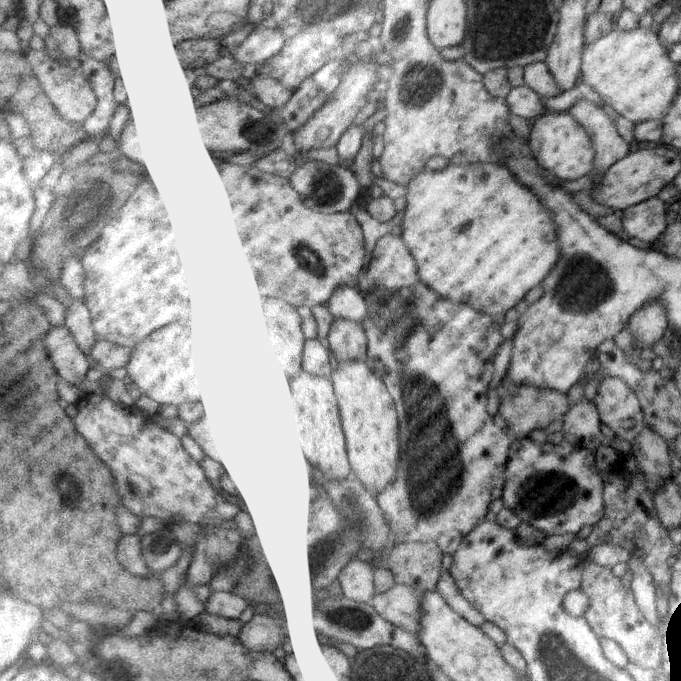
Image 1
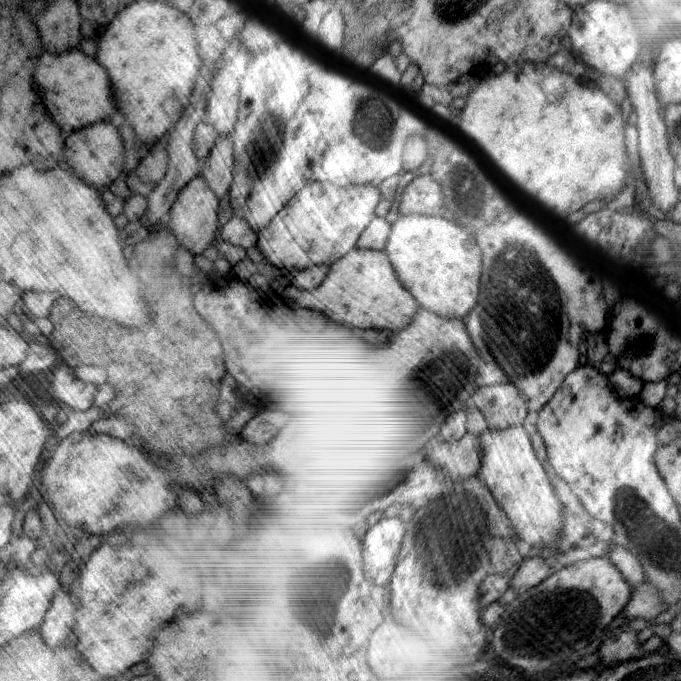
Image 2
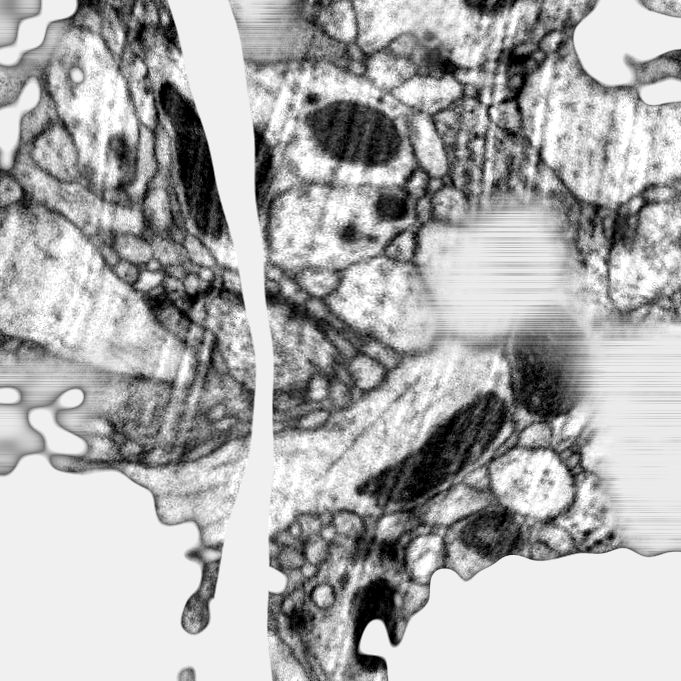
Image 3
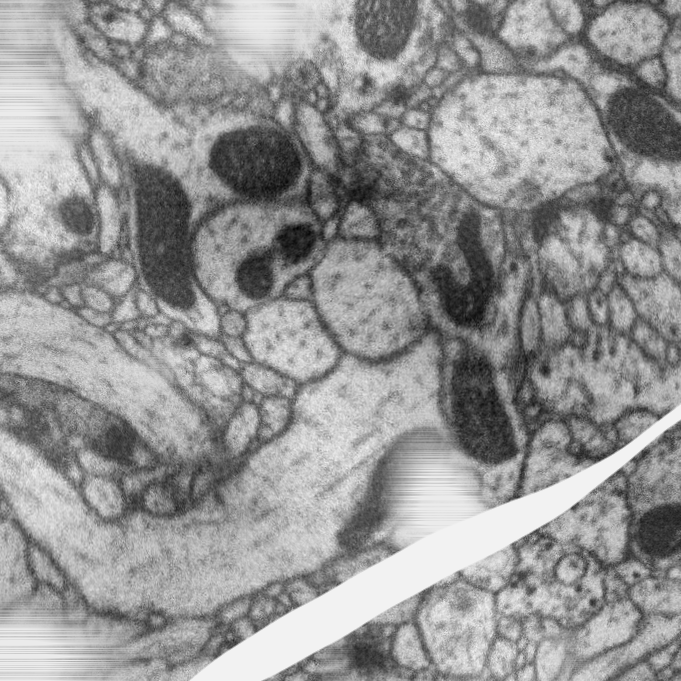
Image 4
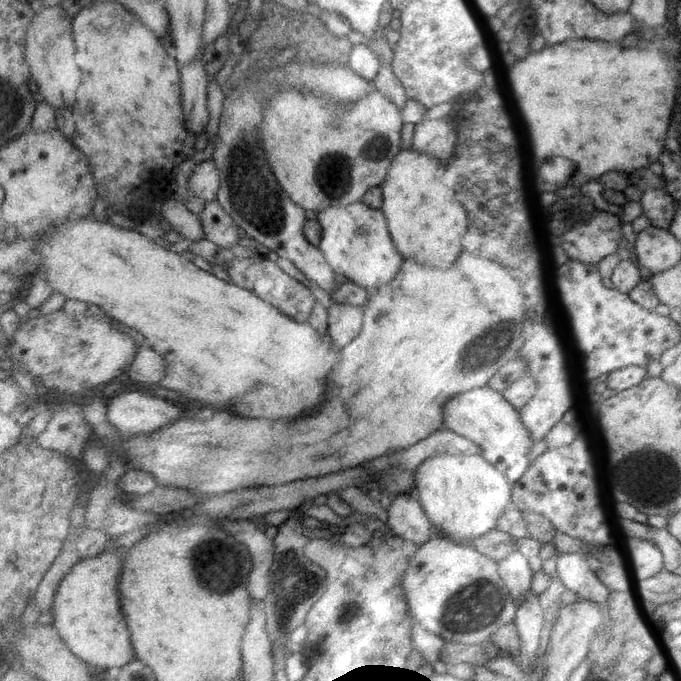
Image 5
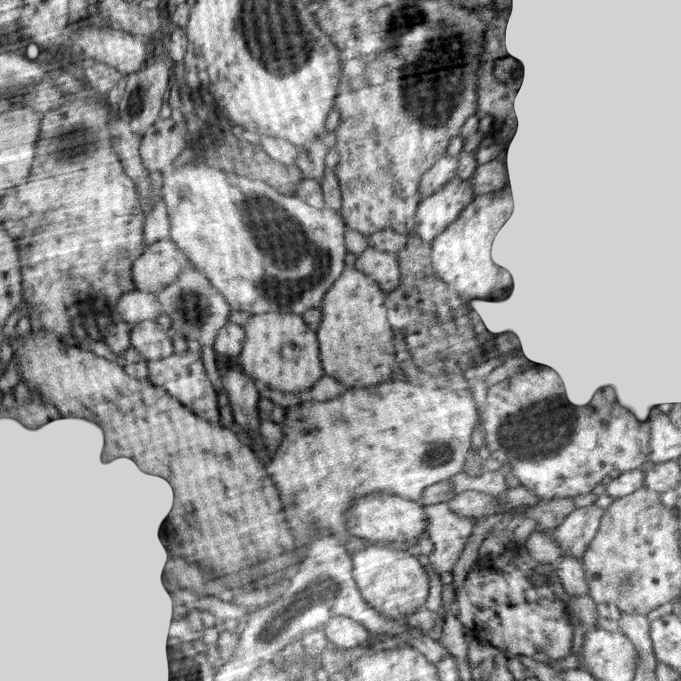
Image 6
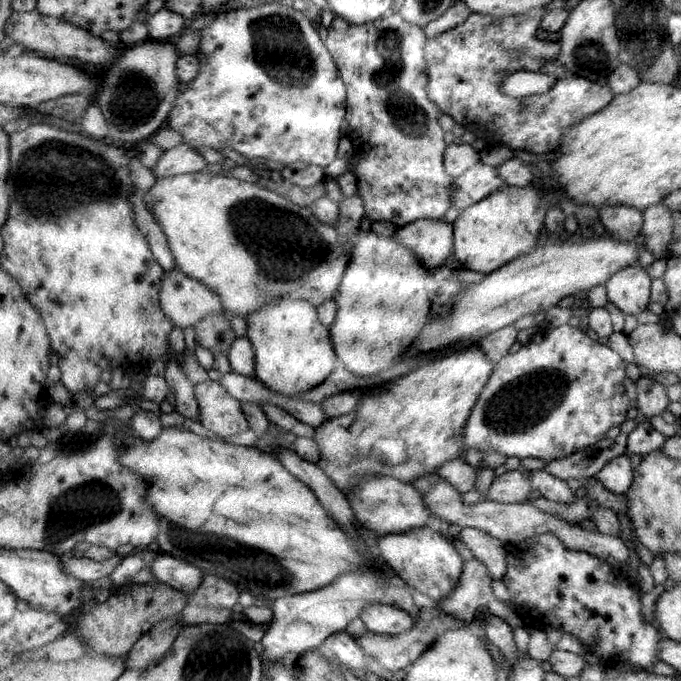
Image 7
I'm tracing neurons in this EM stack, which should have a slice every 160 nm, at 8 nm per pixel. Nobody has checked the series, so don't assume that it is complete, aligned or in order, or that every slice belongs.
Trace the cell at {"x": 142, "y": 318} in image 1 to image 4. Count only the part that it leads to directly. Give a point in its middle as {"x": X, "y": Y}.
{"x": 176, "y": 168}

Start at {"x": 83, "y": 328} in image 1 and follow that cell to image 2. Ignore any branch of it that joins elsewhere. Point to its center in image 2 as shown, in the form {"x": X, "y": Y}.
{"x": 218, "y": 169}

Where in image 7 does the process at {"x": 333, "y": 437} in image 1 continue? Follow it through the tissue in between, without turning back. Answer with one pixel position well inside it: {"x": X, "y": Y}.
{"x": 295, "y": 354}

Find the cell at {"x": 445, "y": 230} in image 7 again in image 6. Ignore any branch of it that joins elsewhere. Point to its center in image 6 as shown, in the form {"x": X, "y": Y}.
{"x": 385, "y": 269}

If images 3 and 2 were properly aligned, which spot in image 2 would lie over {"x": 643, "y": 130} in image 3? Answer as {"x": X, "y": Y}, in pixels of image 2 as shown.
{"x": 585, "y": 159}

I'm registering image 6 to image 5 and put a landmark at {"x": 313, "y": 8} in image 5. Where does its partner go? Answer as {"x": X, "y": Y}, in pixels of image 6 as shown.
{"x": 248, "y": 120}

